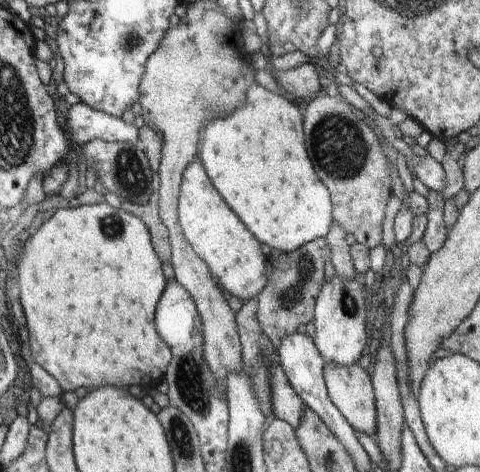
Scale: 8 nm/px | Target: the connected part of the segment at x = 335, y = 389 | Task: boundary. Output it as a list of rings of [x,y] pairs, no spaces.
[[[359,362],[350,366],[342,366],[336,363],[324,365],[324,380],[333,405],[341,412],[341,415],[349,422],[354,430],[367,433],[374,440],[377,427],[376,399],[370,375]]]

